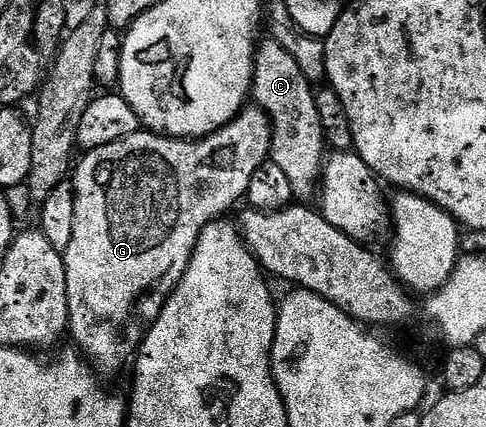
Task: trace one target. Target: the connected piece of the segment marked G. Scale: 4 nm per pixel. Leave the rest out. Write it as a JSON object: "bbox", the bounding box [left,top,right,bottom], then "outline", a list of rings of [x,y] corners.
{"bbox":[64,115,270,369],"outline":[[[239,115],[215,133],[197,139],[139,131],[121,137],[116,143],[89,150],[79,165],[77,162],[72,173],[76,220],[72,243],[68,243],[64,254],[70,316],[68,333],[86,348],[85,356],[91,362],[99,361],[106,369],[117,367],[122,357],[117,345],[118,328],[129,319],[130,308],[173,269],[178,275],[186,270],[204,227],[225,218],[226,212],[245,198],[256,167],[269,158],[270,138],[269,132],[250,133],[249,119]]]}

